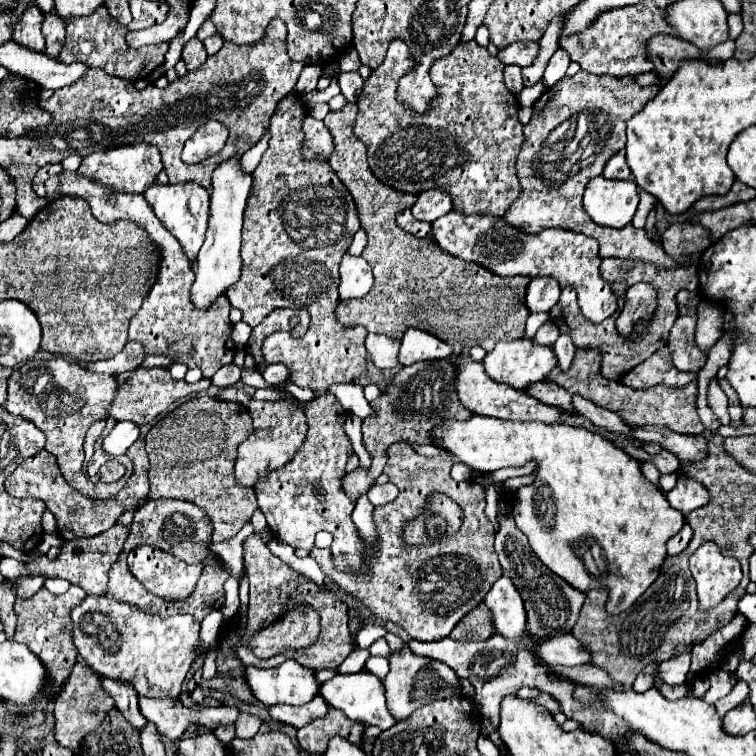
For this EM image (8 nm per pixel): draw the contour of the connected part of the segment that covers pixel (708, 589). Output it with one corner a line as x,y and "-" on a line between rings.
703,543
691,557
689,569
697,583
699,611
713,611
741,581
743,571
735,557
723,553
717,543

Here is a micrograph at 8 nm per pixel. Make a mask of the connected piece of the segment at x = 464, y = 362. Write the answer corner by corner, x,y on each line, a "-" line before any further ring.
453,353
451,361
459,365
459,373
457,373
459,401
477,415
489,415
489,417
499,417
499,419
509,419
509,421
543,421
543,423
559,423
561,419
569,417
569,413
559,407
547,407
545,403
539,403
539,399
533,399
531,395
523,391
515,391
513,387
495,383
489,375
485,375
483,363
475,363
471,357
463,353
459,355

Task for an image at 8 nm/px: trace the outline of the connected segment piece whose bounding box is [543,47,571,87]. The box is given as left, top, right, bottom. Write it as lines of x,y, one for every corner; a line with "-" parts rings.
561,47
553,53
553,57
549,59
549,65
545,69
545,75
543,75
543,81
547,87
553,87
559,79
565,77
565,71
569,67
571,59
567,59
567,51
563,51

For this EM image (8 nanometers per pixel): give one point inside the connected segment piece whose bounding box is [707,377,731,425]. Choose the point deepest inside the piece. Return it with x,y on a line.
717,400

